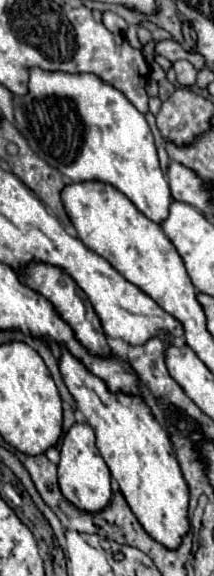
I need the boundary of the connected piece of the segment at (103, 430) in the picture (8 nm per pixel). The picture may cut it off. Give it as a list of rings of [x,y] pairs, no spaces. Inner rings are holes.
[[[61,351],[59,369],[67,389],[77,401],[79,411],[93,427],[97,435],[97,449],[105,459],[113,479],[119,483],[119,489],[131,511],[157,543],[167,549],[179,549],[183,535],[187,535],[191,529],[187,517],[189,487],[183,479],[167,431],[157,423],[141,397],[111,393],[107,385],[99,377],[91,375],[71,353]]]

